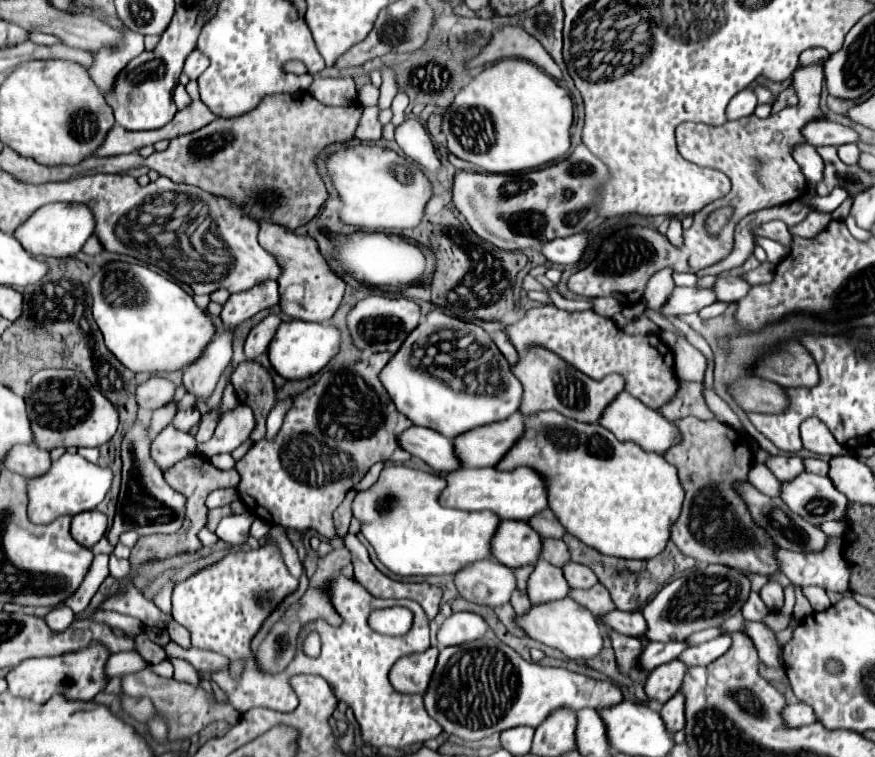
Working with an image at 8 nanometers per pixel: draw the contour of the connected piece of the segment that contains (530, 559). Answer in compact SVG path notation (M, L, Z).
M503 520L493 540L495 558L511 568L535 564L543 550L543 538L527 524L519 520Z

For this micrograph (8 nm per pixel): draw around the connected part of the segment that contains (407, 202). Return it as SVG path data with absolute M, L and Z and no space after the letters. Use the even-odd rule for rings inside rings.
M359 142L355 146L343 146L327 156L325 166L343 202L343 208L339 210L341 222L373 232L415 228L421 222L423 208L431 198L431 184L415 164L393 150Z

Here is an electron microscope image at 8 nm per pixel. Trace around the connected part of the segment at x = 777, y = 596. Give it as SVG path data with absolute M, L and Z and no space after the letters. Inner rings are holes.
M771 580L771 582L761 590L761 598L763 598L763 602L767 604L767 608L773 610L773 612L779 612L779 610L783 608L783 588L781 588L775 580Z

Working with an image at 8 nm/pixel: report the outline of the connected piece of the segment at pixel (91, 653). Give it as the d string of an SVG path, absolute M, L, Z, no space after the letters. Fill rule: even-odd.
M95 644L95 648L85 648L83 652L53 658L29 658L11 668L5 680L13 696L33 700L35 704L45 704L53 694L61 694L67 700L93 700L95 694L99 694L107 684L107 680L103 680L103 664L107 658L109 654L101 644Z

